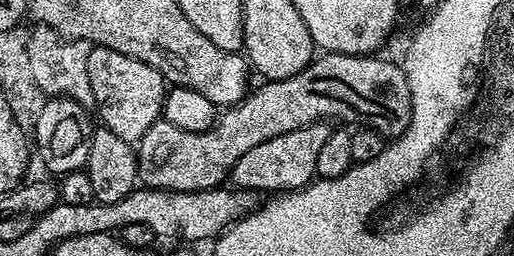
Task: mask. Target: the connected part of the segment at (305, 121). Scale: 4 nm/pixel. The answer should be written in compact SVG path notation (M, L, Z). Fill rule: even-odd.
M324 52L297 75L280 81L267 81L256 93L255 90L248 92L238 105L228 108L224 112L227 114L224 117L222 114L215 125L204 133L181 131L181 127L173 127L173 123L162 119L155 121L153 127L149 127L149 131L145 131L143 138L137 142L138 176L142 184L149 189L164 189L175 193L218 189L230 178L231 170L247 151L253 151L253 147L258 147L260 143L269 143L269 139L277 139L277 135L297 131L306 125L342 123L347 127L371 129L386 139L399 138L411 123L411 88L402 64L395 62L394 65L379 56L383 55Z

